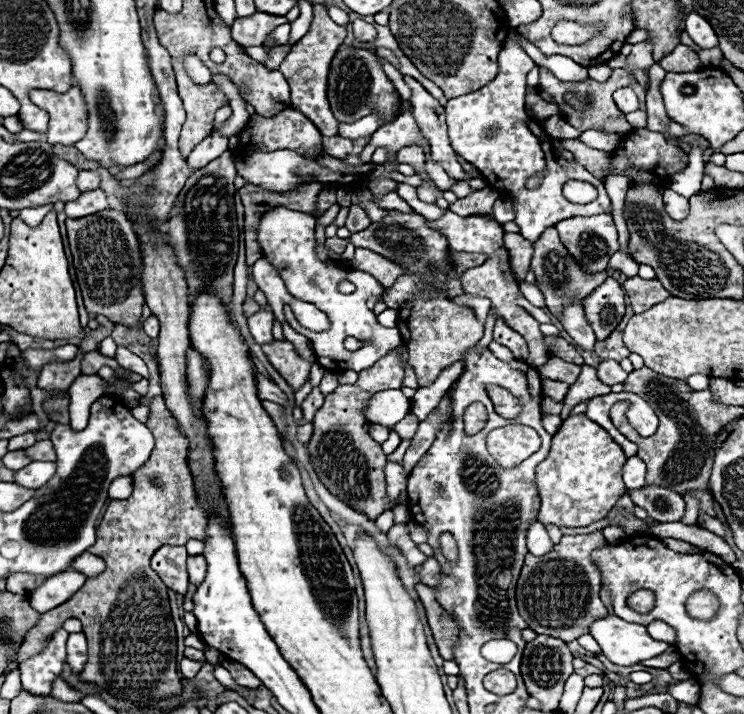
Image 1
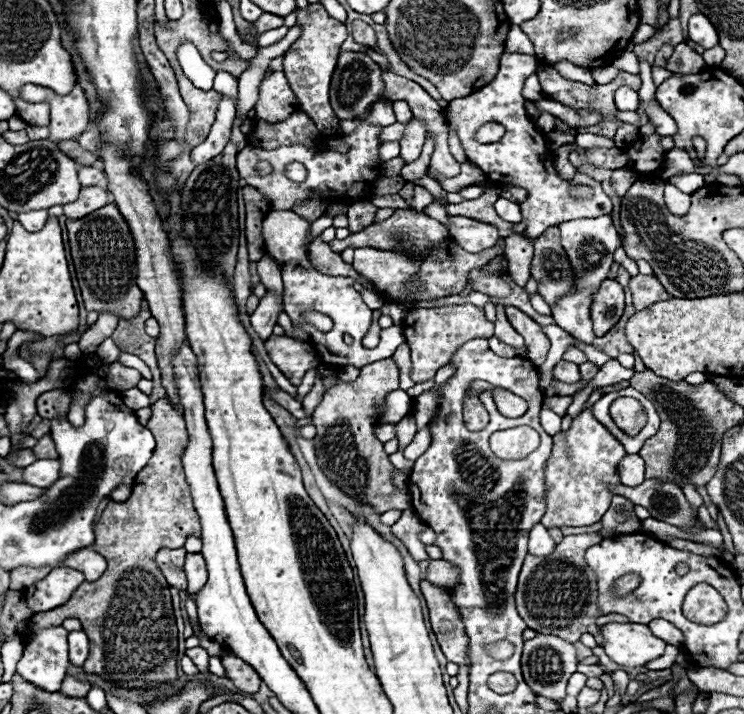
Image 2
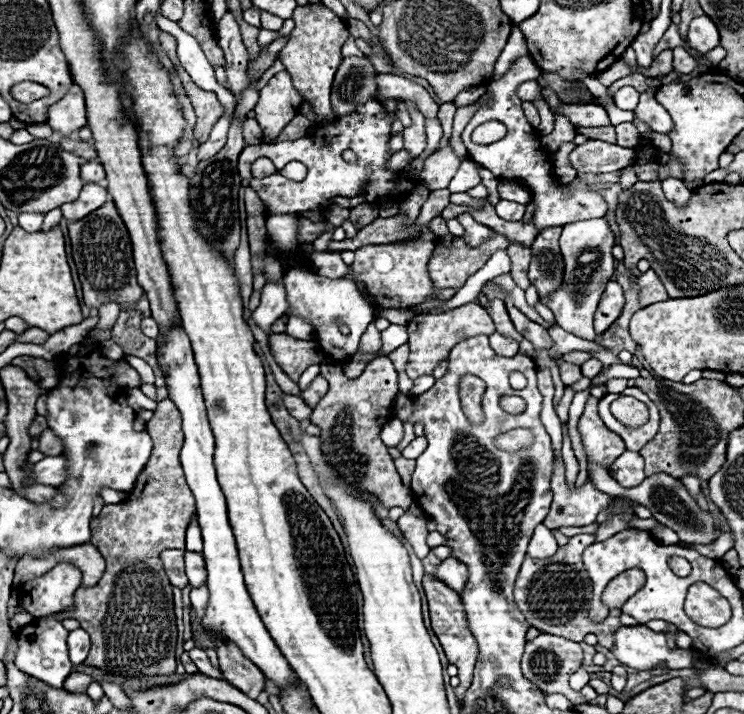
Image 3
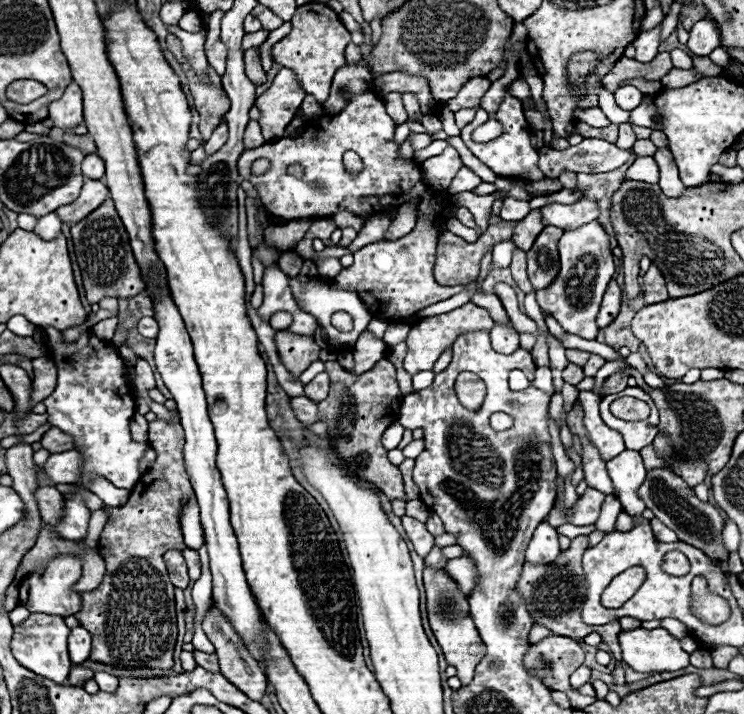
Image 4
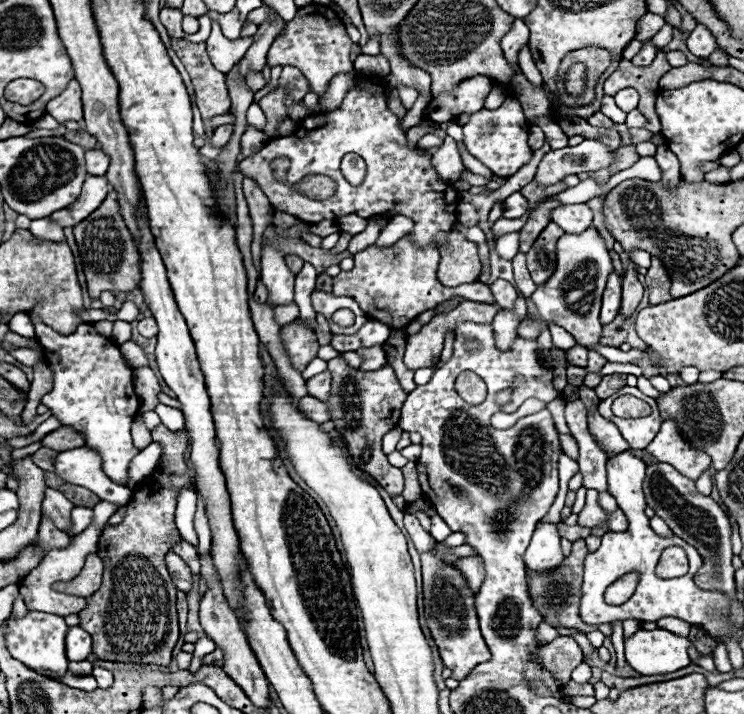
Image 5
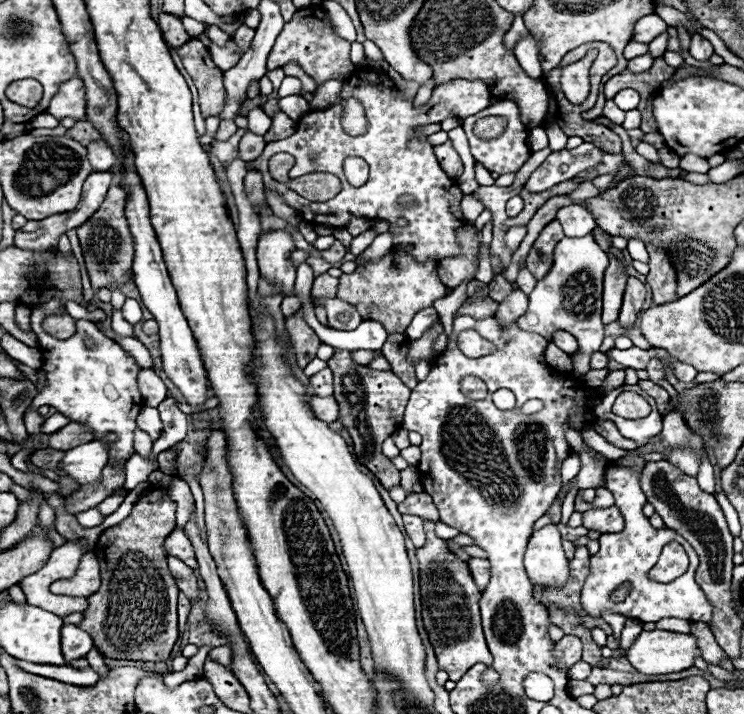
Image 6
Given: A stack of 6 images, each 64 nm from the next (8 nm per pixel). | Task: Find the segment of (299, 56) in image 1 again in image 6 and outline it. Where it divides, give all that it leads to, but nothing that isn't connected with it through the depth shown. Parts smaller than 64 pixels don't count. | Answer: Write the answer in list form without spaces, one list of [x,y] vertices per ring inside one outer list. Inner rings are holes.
[[[320,4],[298,10],[276,38],[276,44],[268,56],[268,70],[282,68],[288,62],[296,62],[308,76],[314,78],[318,86],[334,78],[350,78],[356,70],[356,66],[350,62],[350,42],[334,32],[332,22]]]

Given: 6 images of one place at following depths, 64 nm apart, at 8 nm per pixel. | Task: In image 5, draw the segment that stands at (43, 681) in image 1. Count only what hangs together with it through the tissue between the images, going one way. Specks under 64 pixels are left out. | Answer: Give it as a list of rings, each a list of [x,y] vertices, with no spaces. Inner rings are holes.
[[[30,610],[24,618],[8,618],[8,638],[6,646],[10,654],[26,664],[34,672],[44,672],[50,670],[54,676],[64,676],[68,672],[68,658],[66,658],[66,632],[68,626],[62,616],[56,614],[46,614],[46,612],[36,612]]]

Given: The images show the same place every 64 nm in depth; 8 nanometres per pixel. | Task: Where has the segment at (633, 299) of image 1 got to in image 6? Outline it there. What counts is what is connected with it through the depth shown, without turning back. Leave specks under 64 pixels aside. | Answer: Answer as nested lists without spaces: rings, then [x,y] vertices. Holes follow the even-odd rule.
[[[650,248],[650,272],[646,276],[652,288],[654,304],[666,304],[668,300],[678,300],[676,296],[676,274],[664,252]]]

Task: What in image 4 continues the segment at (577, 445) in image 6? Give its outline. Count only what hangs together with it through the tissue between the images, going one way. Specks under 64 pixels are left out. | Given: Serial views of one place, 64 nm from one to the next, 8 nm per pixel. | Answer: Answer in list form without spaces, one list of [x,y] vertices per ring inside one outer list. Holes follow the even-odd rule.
[[[555,392],[549,402],[549,414],[556,421],[560,429],[563,427],[562,409],[563,397],[561,392]]]

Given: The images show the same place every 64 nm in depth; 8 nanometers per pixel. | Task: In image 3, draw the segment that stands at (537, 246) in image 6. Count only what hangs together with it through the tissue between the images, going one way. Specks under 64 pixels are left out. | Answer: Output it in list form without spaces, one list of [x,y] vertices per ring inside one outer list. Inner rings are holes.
[[[560,226],[544,228],[536,240],[532,242],[532,262],[530,262],[530,282],[538,288],[542,298],[552,296],[554,290],[562,286],[564,278],[564,258],[558,246],[560,240]]]

